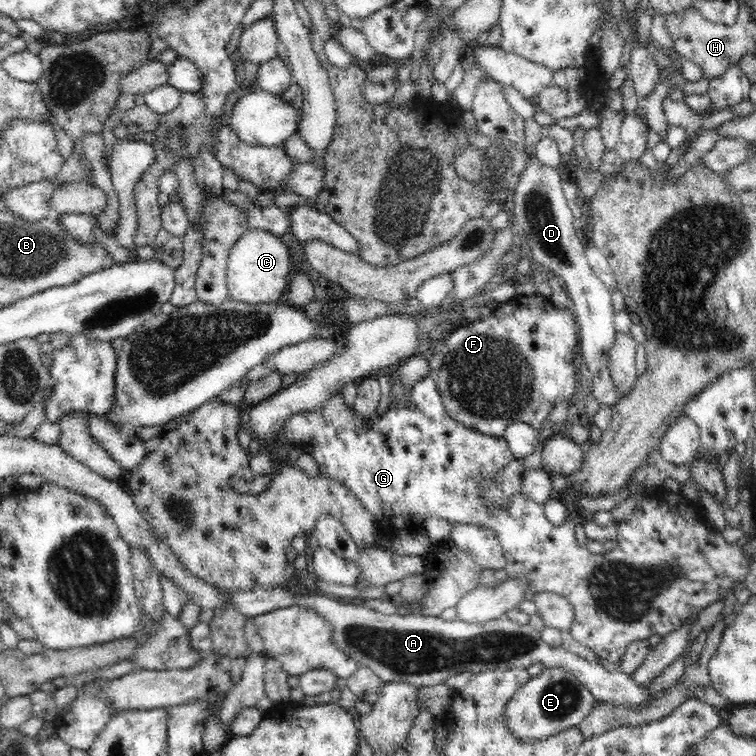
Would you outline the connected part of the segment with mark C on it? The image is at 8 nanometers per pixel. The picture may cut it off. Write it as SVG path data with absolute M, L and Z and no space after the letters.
M249 229L233 246L228 256L226 278L230 298L246 304L271 304L283 300L294 264L282 238L270 232Z

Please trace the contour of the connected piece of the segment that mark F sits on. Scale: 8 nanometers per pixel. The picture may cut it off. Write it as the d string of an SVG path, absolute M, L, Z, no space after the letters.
M518 294L509 302L499 304L491 315L481 319L471 316L443 337L446 352L442 365L436 370L436 385L448 415L468 428L498 438L503 438L505 428L514 422L524 422L540 430L558 402L570 404L574 400L574 356L580 336L571 308L558 309L539 294Z

